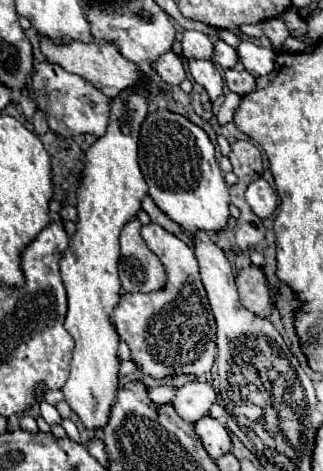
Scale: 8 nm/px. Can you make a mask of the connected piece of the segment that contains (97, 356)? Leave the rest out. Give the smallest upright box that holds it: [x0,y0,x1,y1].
[60,86,148,430]

